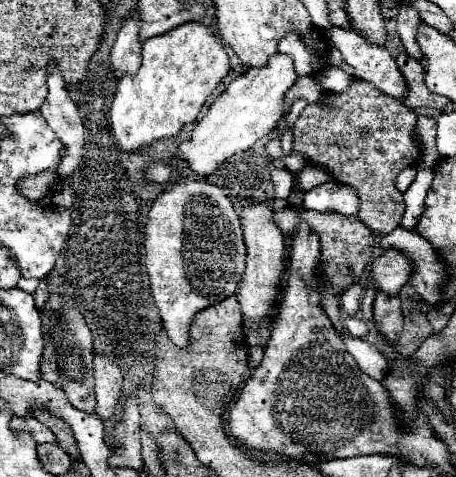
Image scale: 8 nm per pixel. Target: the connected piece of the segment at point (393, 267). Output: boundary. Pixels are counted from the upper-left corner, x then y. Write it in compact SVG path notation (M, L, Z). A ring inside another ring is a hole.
M397 250L383 252L371 266L371 282L377 292L385 292L389 296L395 296L401 286L409 280L413 264L409 264L409 258Z

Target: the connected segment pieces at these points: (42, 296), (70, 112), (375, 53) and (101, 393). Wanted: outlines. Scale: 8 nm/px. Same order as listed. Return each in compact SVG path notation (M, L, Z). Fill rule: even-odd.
M43 278L41 282L39 282L39 288L35 290L35 302L37 302L37 308L39 310L43 310L43 306L45 306L45 302L47 302L47 298L49 298L49 282L47 282L49 278Z
M49 66L47 86L49 86L49 94L41 106L41 114L45 116L49 128L53 128L53 132L57 134L61 144L67 148L67 154L63 156L63 160L59 164L59 176L63 180L69 180L75 174L75 170L79 168L81 158L83 158L85 126L83 126L77 106L71 100L69 90L55 66Z
M331 28L329 30L329 40L343 54L345 62L355 68L355 76L357 78L373 84L379 92L383 92L383 94L399 100L399 102L405 100L405 96L409 94L409 88L405 84L405 78L401 76L401 72L399 72L399 68L395 64L395 58L383 46L369 44L363 36L355 34L353 30L347 30L347 28Z
M95 354L93 370L95 370L95 396L97 396L95 414L99 418L113 418L115 406L121 396L121 382L123 382L121 370L111 358L103 354Z

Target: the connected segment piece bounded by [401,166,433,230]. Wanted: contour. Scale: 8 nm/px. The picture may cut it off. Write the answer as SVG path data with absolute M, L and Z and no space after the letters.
M417 166L417 178L415 182L409 186L407 192L403 192L403 198L405 198L405 216L401 220L401 226L403 228L409 228L413 230L417 226L417 220L423 212L423 204L425 204L425 196L431 188L431 182L433 182L433 172L427 170L427 168L421 168Z

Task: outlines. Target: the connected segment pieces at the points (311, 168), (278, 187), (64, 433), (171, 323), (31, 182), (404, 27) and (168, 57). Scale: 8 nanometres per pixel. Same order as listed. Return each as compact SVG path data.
M307 164L307 166L297 174L293 192L307 192L307 190L311 190L311 188L315 188L317 184L323 184L323 182L327 182L327 180L331 180L331 176L325 172L325 168L315 166L315 164Z
M267 161L266 165L271 171L271 180L275 186L275 197L287 199L293 187L293 174L286 169L276 169L272 161Z
M35 410L33 416L43 422L45 426L49 426L57 438L57 444L71 456L71 458L79 458L79 448L77 448L77 442L73 438L73 432L71 432L71 426L59 418L55 418L53 414L49 412L43 412L43 410Z
M179 176L169 184L149 208L145 266L167 336L179 348L187 348L193 316L235 294L245 270L241 220L225 192L205 178Z
M41 172L39 176L25 176L25 180L21 180L21 194L27 200L41 200L50 193L51 185L57 178L52 172Z
M399 8L397 16L397 34L411 58L425 60L425 54L421 52L421 46L417 46L417 28L421 24L419 14L413 8Z
M195 22L181 24L167 34L147 40L143 44L141 56L143 56L143 62L141 62L141 68L137 70L137 74L135 76L125 74L117 82L117 92L115 92L113 106L111 106L111 130L117 138L117 142L121 144L121 148L127 152L135 152L143 146L151 146L159 138L177 136L177 132L185 124L195 122L205 100L213 94L213 90L221 84L221 80L229 72L227 52L223 48L221 40L217 38L215 30L211 26L195 24Z

